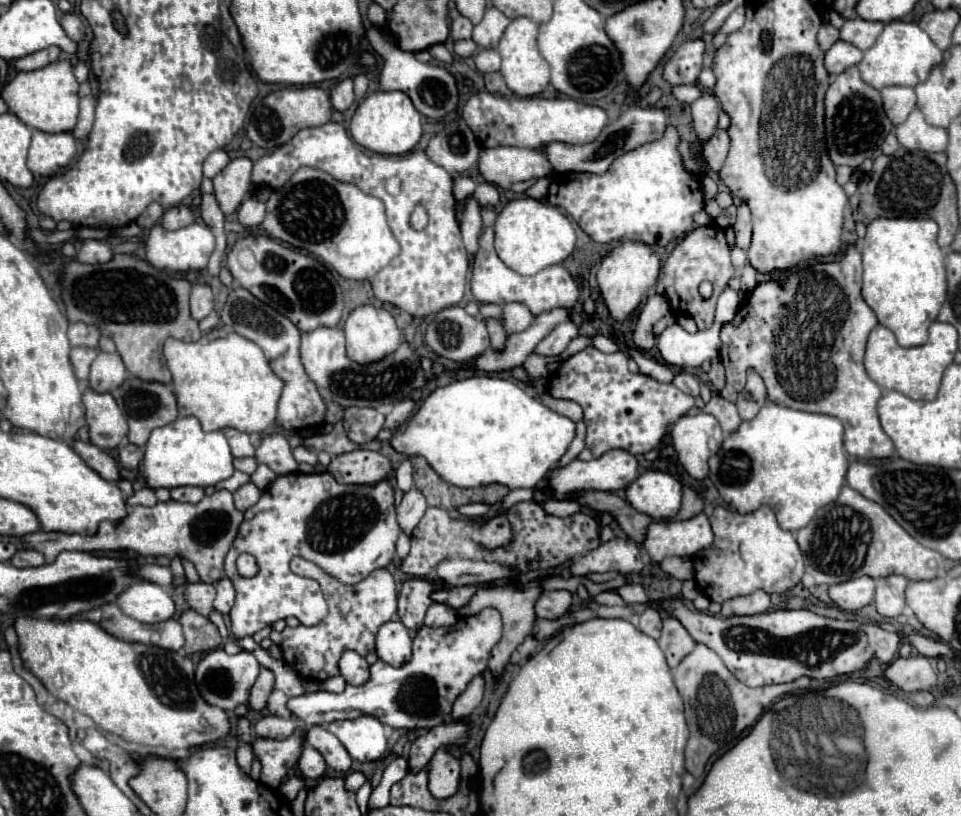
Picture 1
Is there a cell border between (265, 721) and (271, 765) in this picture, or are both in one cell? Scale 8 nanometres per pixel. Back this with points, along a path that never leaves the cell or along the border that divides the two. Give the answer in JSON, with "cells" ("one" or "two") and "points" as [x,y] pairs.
{"cells":"two","points":[[255,737],[285,740],[295,732],[295,729],[299,727]]}

